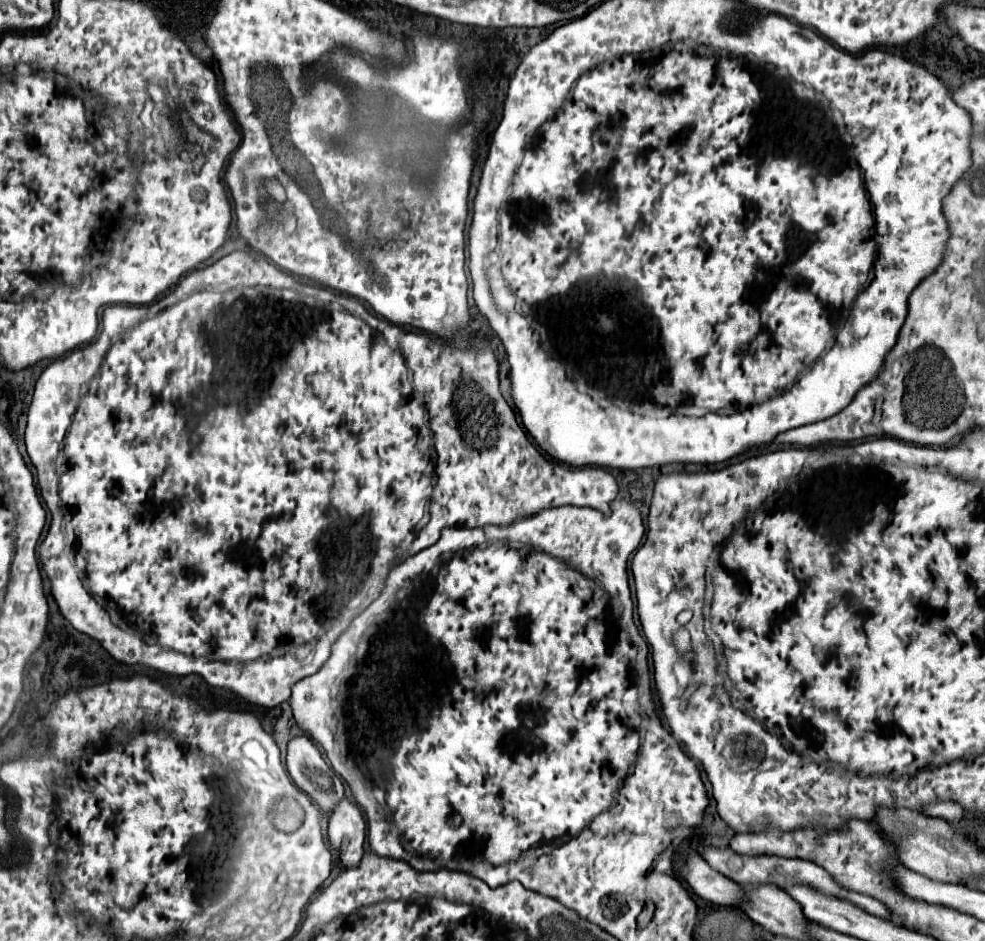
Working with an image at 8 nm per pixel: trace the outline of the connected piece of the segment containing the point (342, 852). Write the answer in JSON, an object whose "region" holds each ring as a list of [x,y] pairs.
{"region":[[[347,798],[337,804],[337,810],[329,818],[327,836],[329,844],[339,852],[341,864],[345,868],[359,866],[365,844],[365,820],[361,810]]]}

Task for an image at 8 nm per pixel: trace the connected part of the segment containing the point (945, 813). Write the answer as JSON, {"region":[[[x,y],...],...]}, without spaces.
{"region":[[[937,802],[933,806],[925,808],[927,816],[937,816],[937,818],[945,818],[949,822],[953,822],[953,818],[963,818],[963,810],[961,806],[957,806],[955,802]]]}

